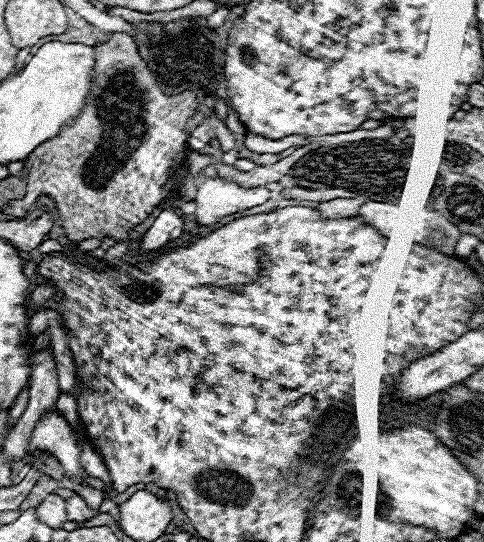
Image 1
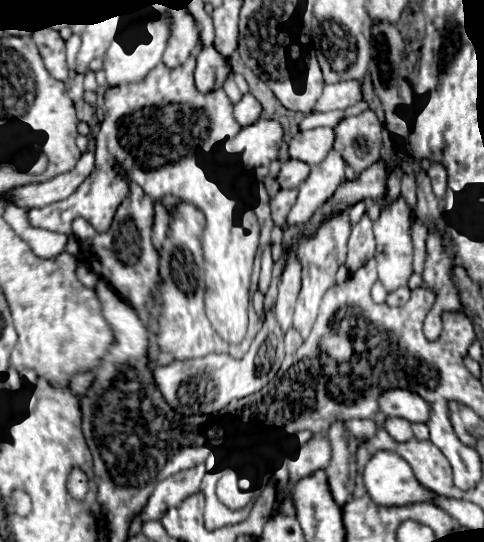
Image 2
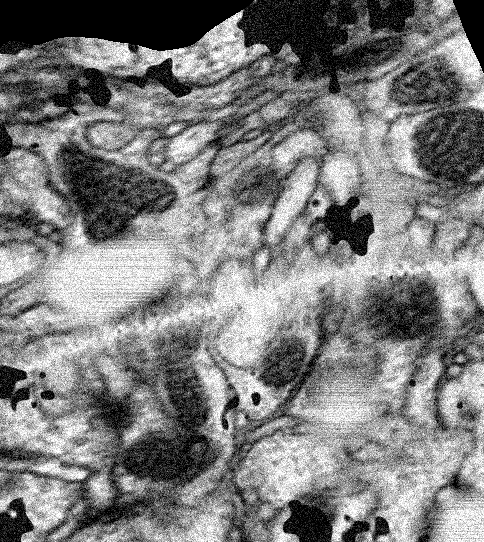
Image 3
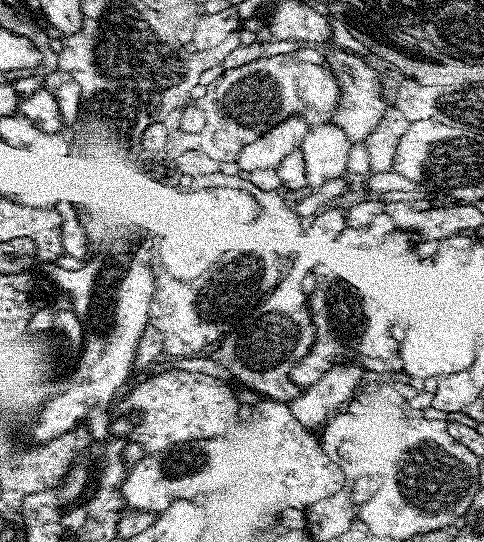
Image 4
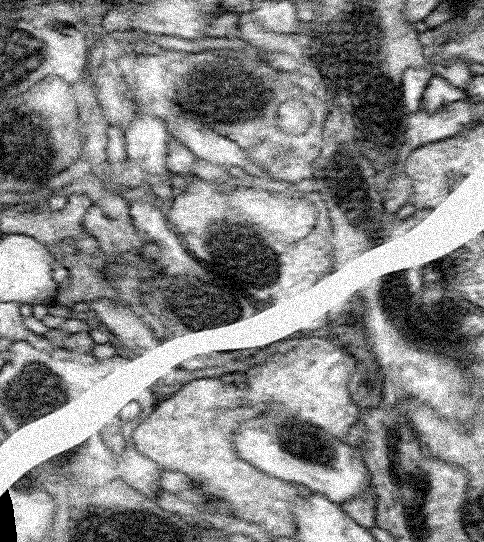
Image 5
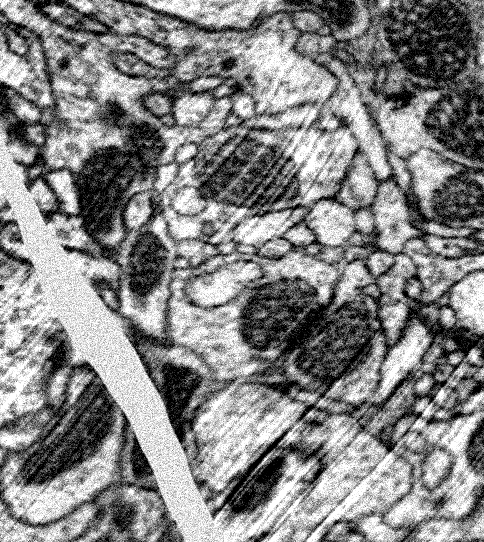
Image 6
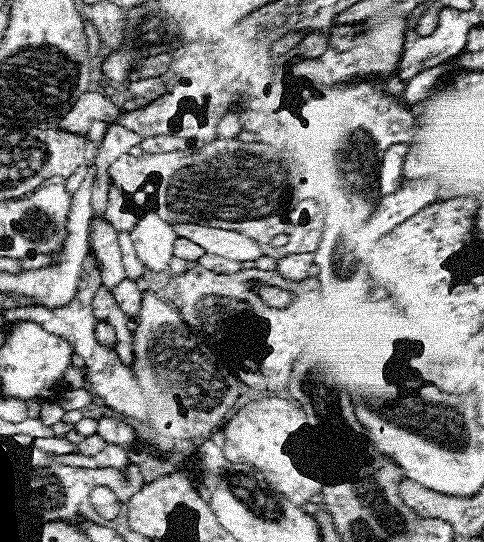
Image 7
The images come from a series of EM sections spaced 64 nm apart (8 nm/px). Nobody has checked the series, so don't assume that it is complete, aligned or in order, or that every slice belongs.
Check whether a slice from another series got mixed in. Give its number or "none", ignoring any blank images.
1

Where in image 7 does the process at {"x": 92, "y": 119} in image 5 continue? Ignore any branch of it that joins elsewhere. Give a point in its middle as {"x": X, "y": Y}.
{"x": 107, "y": 245}

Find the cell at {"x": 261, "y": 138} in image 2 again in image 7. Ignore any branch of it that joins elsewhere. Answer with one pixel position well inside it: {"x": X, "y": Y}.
{"x": 185, "y": 391}

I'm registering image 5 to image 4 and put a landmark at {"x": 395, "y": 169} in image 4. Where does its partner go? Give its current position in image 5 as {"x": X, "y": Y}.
{"x": 83, "y": 153}

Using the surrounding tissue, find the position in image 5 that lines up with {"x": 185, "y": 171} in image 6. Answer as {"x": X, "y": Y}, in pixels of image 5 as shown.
{"x": 292, "y": 84}

